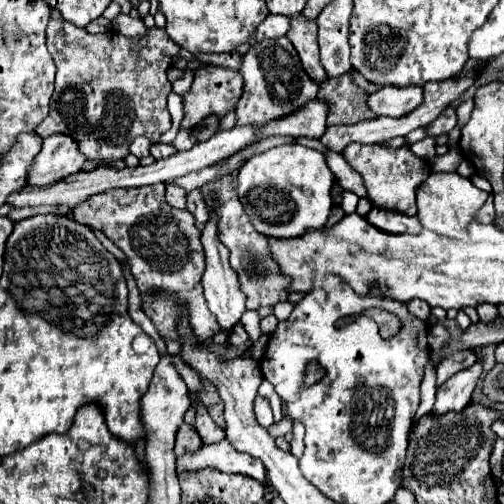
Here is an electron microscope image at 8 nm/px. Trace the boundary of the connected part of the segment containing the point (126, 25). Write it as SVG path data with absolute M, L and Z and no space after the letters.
M120 14L114 22L112 22L114 30L124 34L124 36L146 36L146 24L140 18L130 18L128 14Z

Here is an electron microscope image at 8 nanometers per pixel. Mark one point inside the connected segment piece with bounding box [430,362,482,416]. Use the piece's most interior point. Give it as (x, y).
(453, 396)

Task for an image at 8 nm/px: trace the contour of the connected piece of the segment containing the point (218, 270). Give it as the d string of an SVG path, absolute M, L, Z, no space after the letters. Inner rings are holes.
M210 216L204 232L202 232L202 246L204 246L204 252L206 252L206 272L204 272L204 278L202 278L202 284L204 284L204 296L206 296L206 302L208 302L208 308L210 312L216 316L218 320L218 326L220 330L230 336L230 330L240 322L242 314L246 312L246 296L240 292L240 284L238 284L238 278L236 278L236 272L230 268L228 264L228 250L220 244L218 240L218 216Z

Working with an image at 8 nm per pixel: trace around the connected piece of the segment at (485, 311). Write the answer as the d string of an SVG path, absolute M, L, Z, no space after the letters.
M480 304L476 310L478 310L478 314L480 314L480 320L482 320L482 322L492 322L494 318L498 318L498 308L496 308L496 306Z

